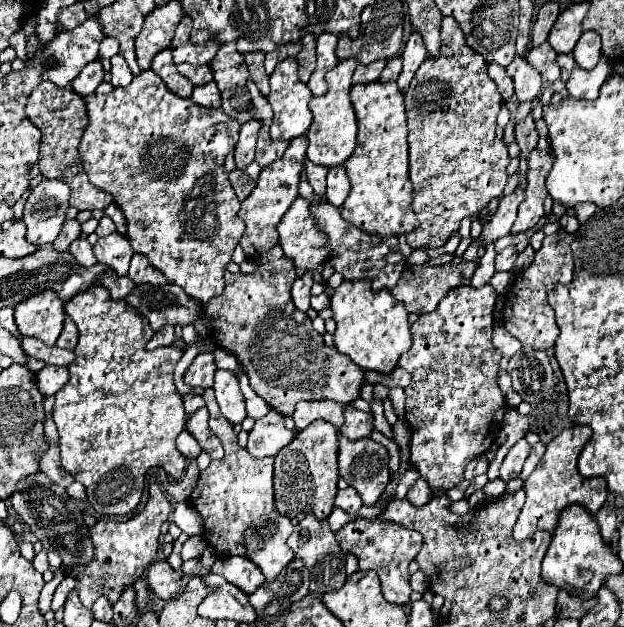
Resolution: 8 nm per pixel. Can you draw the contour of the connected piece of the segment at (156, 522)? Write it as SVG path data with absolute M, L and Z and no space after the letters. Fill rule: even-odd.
M150 486L150 498L138 516L132 516L126 522L116 520L98 520L90 528L90 538L94 544L94 558L86 566L74 566L68 570L72 578L78 580L78 596L86 608L92 608L92 604L106 594L108 600L114 604L122 596L122 590L132 586L146 568L154 562L158 552L158 538L160 538L160 526L168 520L172 512L172 504L160 490L160 486Z

